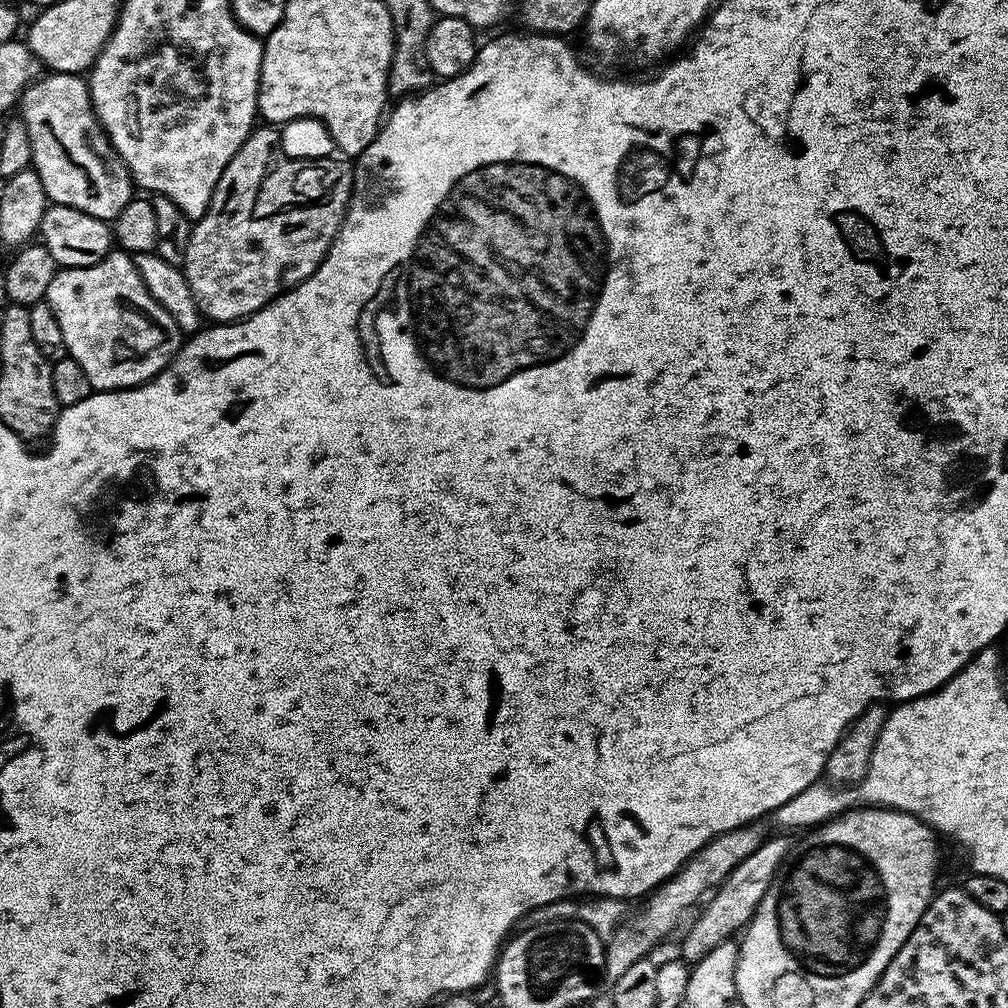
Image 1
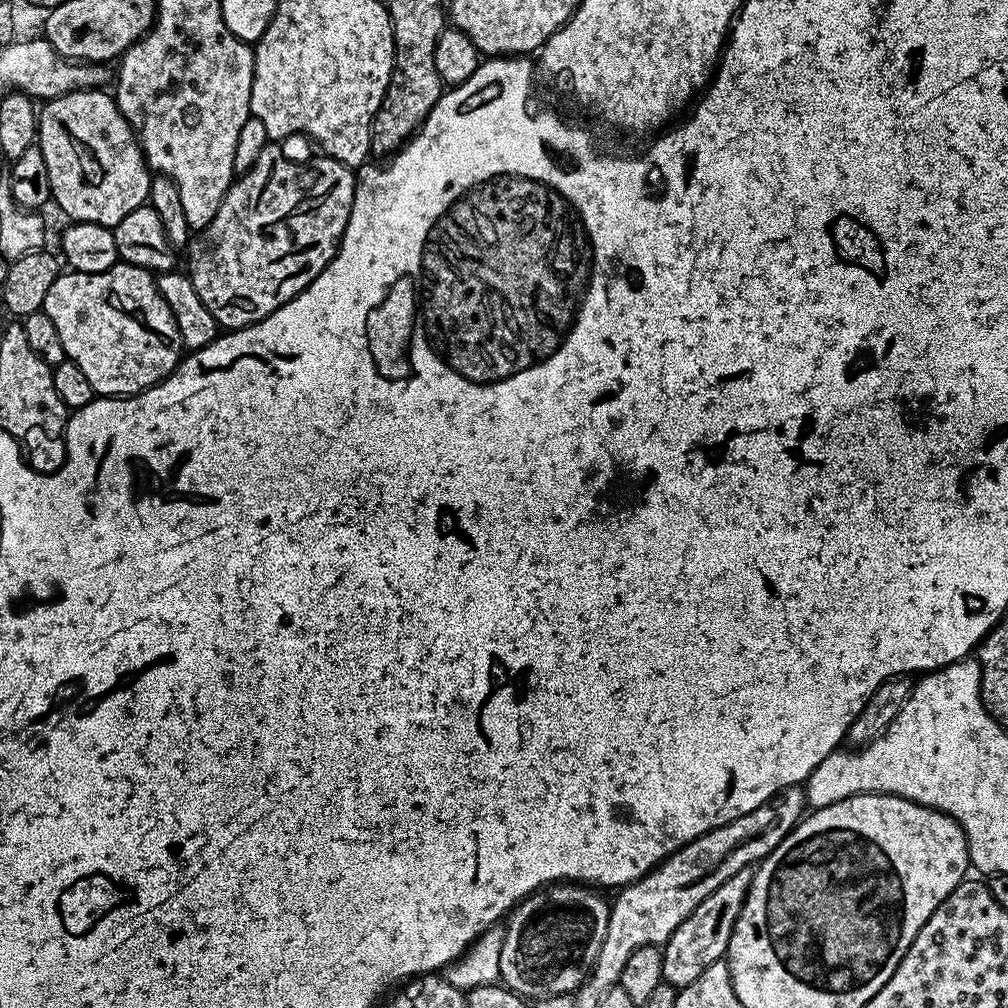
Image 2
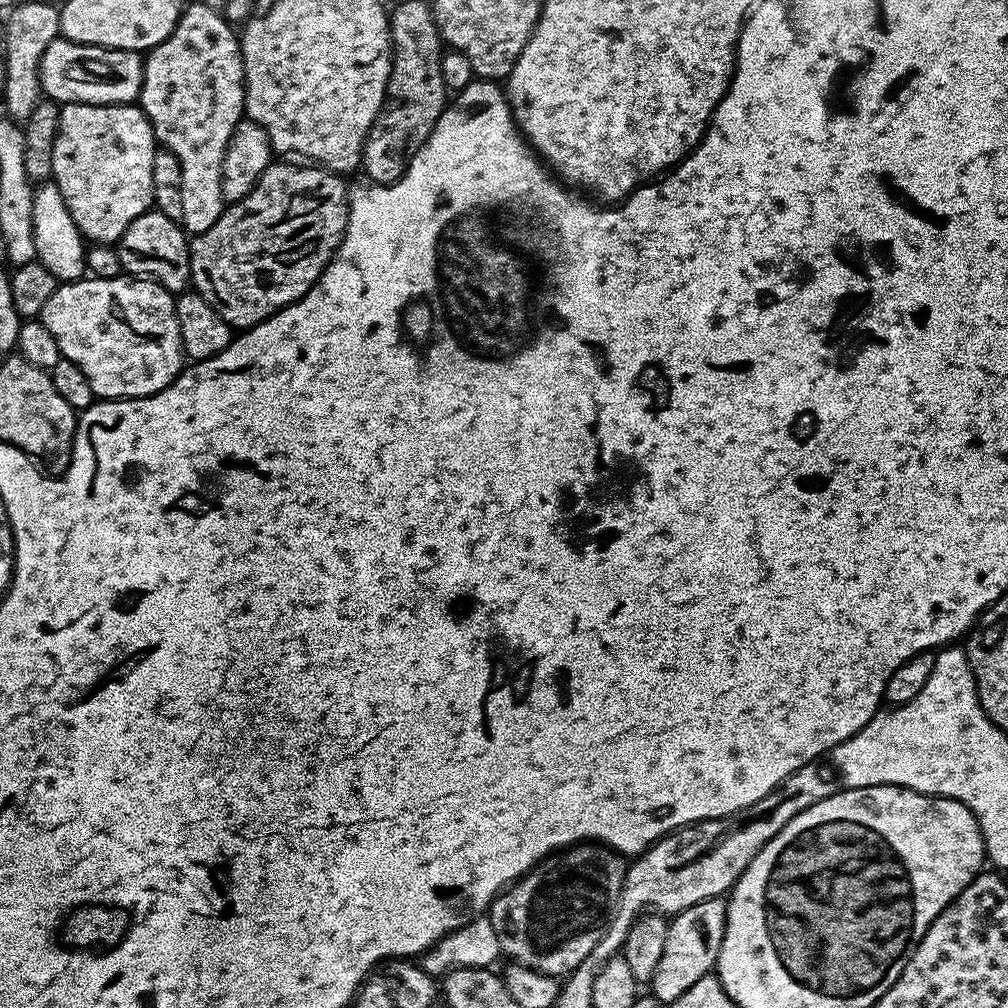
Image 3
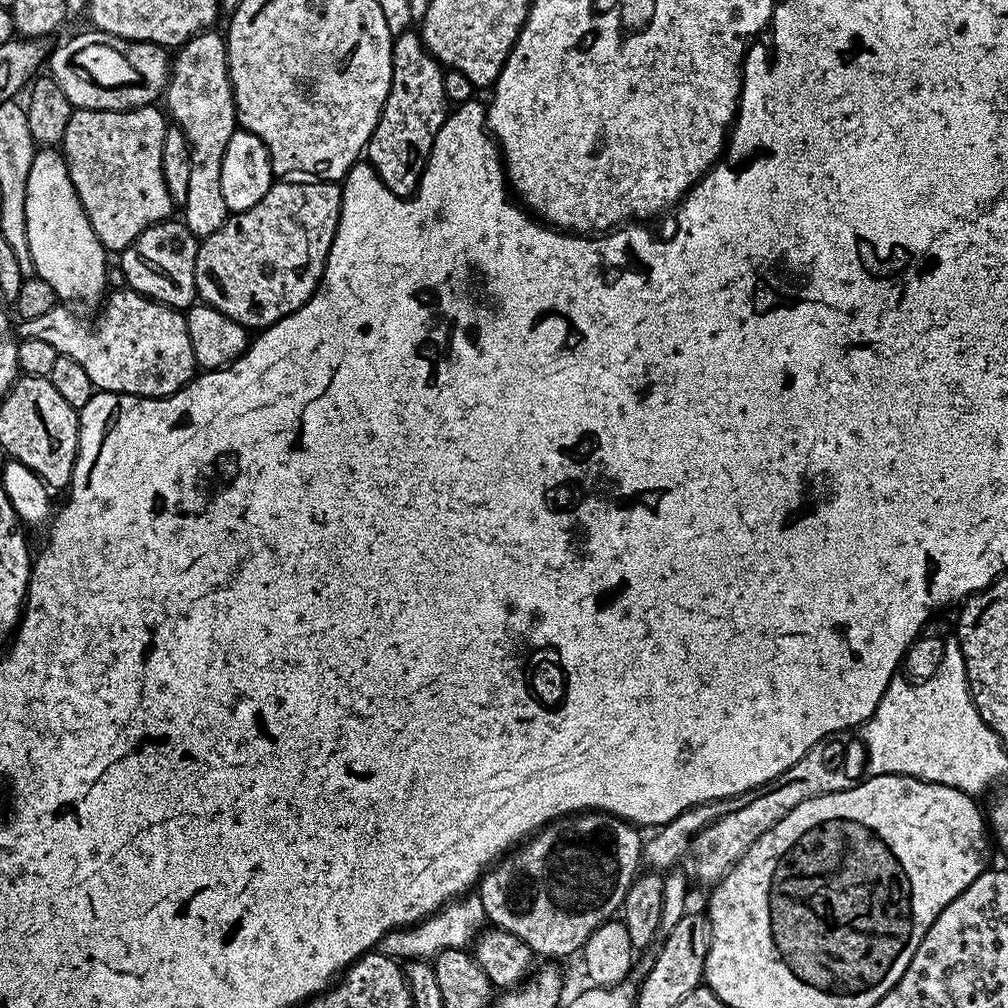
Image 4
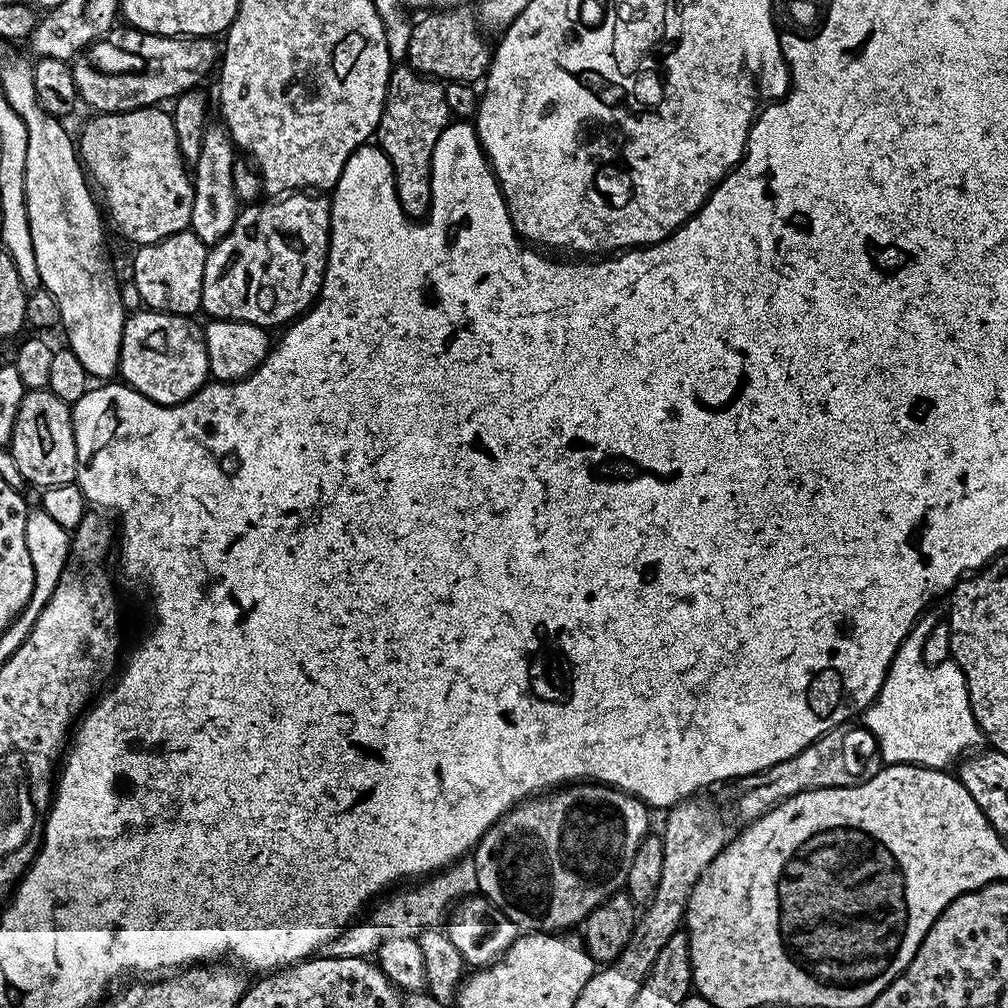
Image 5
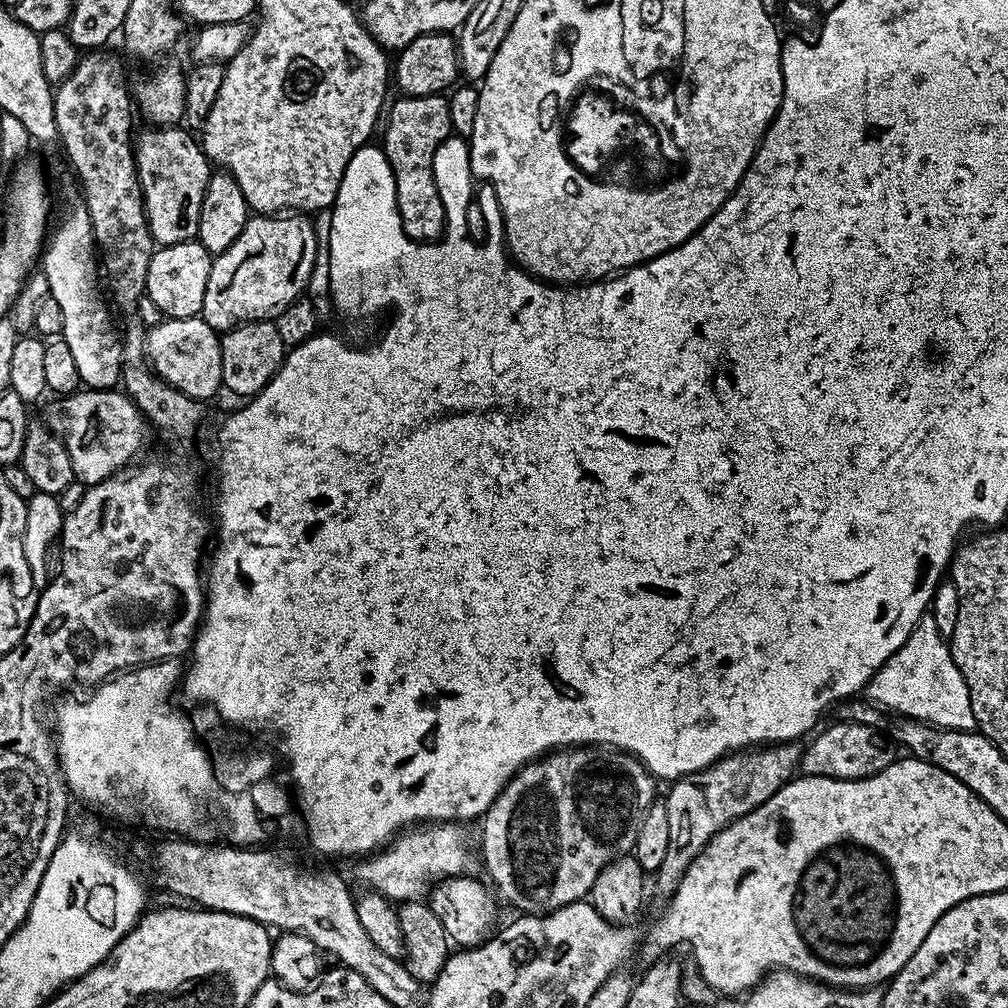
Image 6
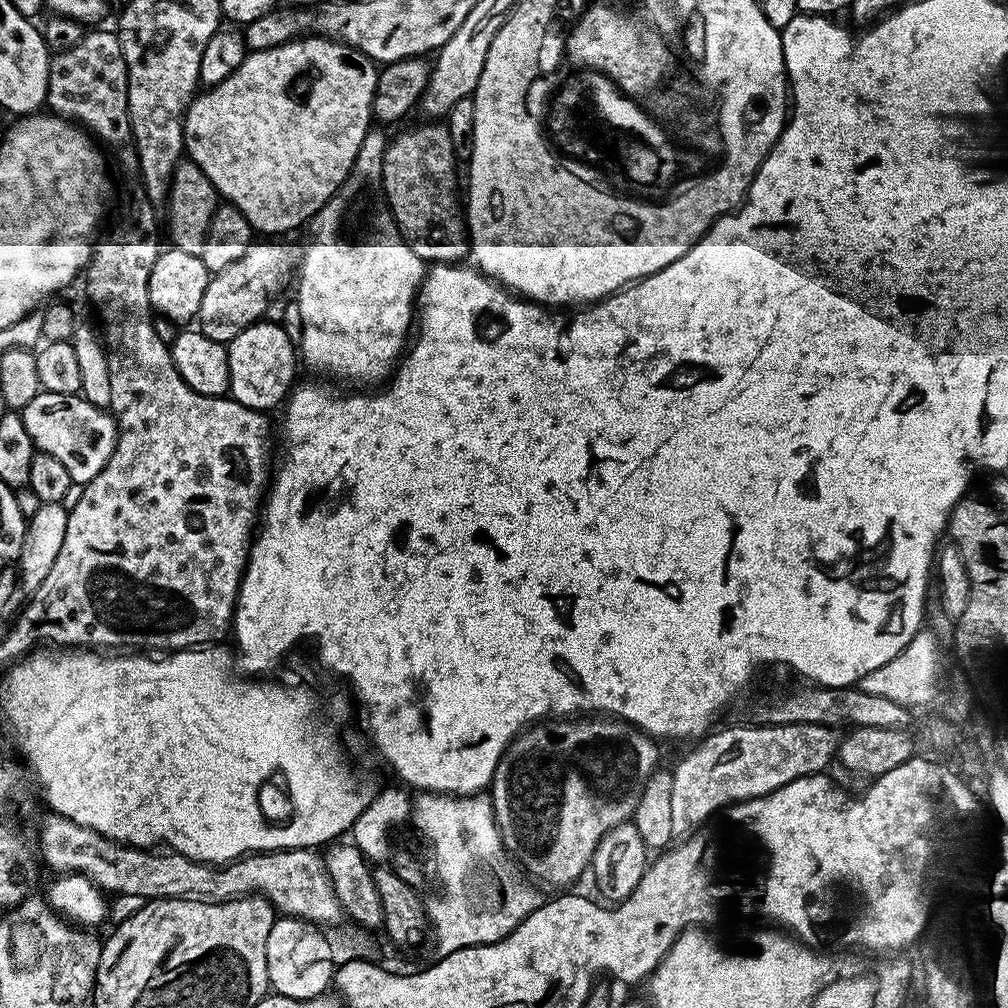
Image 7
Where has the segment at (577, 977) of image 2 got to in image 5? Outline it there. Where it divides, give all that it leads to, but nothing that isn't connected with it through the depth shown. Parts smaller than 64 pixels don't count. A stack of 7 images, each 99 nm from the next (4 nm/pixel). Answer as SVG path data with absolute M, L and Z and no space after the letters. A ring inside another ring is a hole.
M572 782L567 786L561 786L555 790L549 790L543 794L537 794L527 800L513 806L486 834L480 839L480 843L474 849L474 861L478 872L479 895L487 897L510 921L517 924L524 932L550 932L564 934L575 926L583 925L588 916L603 900L617 895L627 885L630 874L630 862L634 862L634 854L644 837L649 835L648 815L650 809L643 804L637 796L631 796L620 788L612 788L609 784L597 784L595 782Z

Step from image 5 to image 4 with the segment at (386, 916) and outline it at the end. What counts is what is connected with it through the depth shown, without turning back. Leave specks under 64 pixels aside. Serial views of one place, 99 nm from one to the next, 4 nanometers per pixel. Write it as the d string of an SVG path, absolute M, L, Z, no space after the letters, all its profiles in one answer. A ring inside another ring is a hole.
M469 893L449 901L439 911L432 913L417 924L388 932L382 937L376 950L387 957L399 960L433 959L444 949L465 949L485 925L487 916L477 893ZM468 943L468 944L467 944Z

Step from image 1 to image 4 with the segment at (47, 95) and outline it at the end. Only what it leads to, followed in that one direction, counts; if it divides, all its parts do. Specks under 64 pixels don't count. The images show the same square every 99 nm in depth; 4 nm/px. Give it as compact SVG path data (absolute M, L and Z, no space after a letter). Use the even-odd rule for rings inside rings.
M145 106L132 108L129 112L95 112L89 108L78 108L73 111L66 126L62 155L70 170L70 182L74 182L74 190L90 218L90 226L94 226L94 234L104 249L112 254L123 252L147 228L161 224L173 215L170 190L166 188L166 178L162 176L162 146L170 124L165 113L161 109L160 113L158 109Z

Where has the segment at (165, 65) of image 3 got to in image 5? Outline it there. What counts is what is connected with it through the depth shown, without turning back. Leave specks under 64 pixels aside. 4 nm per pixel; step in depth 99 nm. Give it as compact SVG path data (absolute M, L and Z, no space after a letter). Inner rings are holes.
M220 122L209 123L202 138L202 154L194 161L194 214L190 229L206 245L226 238L236 221L238 199L234 188L234 163L237 159L238 152L227 128Z

